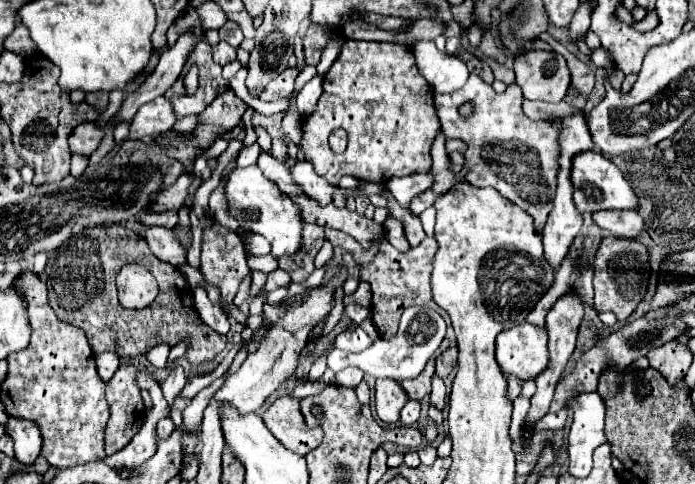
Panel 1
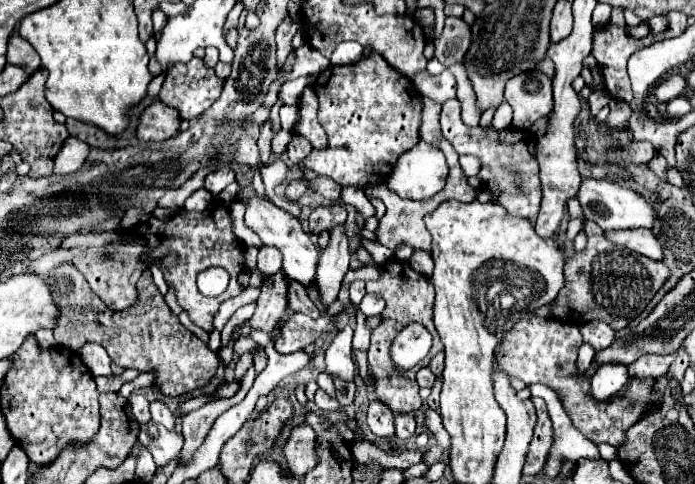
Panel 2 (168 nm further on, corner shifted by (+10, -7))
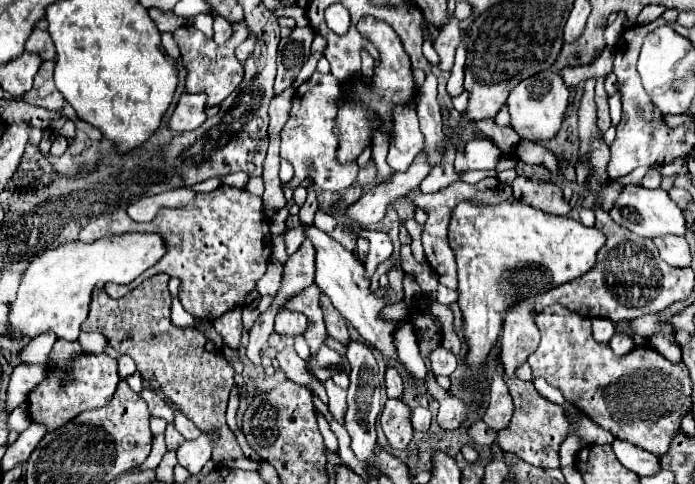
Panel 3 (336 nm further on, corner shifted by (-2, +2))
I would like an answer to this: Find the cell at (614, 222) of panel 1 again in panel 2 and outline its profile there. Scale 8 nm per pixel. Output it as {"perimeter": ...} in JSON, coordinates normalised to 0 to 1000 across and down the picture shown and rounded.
{"perimeter":[[[909,473],[909,477],[869,477],[869,490],[892,510],[901,510],[906,519],[924,523],[935,535],[953,535],[953,510],[938,486],[935,473]]]}

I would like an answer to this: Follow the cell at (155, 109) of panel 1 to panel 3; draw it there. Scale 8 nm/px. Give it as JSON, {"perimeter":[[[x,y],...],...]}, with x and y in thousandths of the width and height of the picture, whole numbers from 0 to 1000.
{"perimeter":[[[265,190],[250,223],[250,236],[245,244],[245,269],[250,277],[282,269],[296,252],[296,194],[271,194]]]}

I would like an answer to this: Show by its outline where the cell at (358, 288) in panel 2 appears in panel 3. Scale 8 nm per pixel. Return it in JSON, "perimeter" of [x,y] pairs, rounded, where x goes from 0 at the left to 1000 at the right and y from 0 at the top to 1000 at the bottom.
{"perimeter":[[[518,471],[512,483],[515,483],[518,492],[527,492],[527,496],[532,500],[532,521],[529,521],[529,529],[527,529],[527,566],[535,570],[538,558],[541,558],[541,550],[544,550],[547,541],[553,541],[553,537],[567,521],[564,496],[561,496],[561,488],[558,488],[555,479],[550,479],[550,475]]]}

